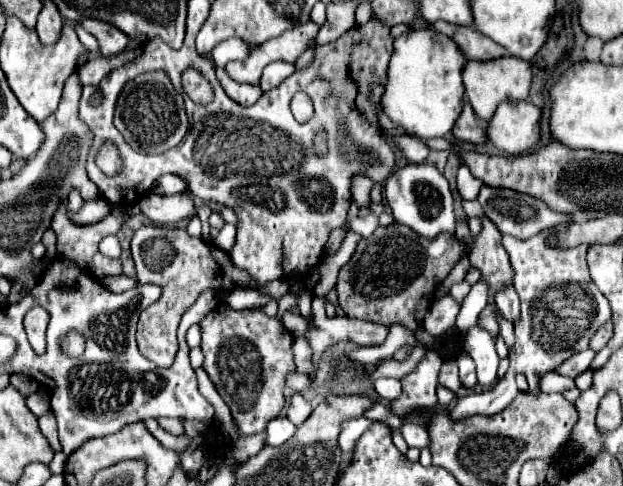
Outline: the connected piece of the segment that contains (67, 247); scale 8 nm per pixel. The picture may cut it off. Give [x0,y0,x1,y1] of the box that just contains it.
[51,205,123,269]

